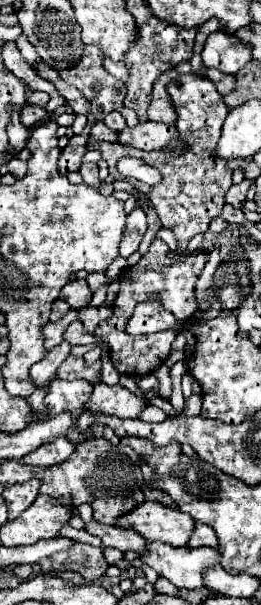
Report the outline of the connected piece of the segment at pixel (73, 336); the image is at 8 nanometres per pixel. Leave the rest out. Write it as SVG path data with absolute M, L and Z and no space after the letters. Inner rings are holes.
M75 320L75 322L69 324L69 328L65 330L63 338L65 338L69 344L73 344L73 346L75 346L75 344L93 344L93 342L95 342L95 336L89 334L89 332L85 332L85 328L81 326L79 320Z

